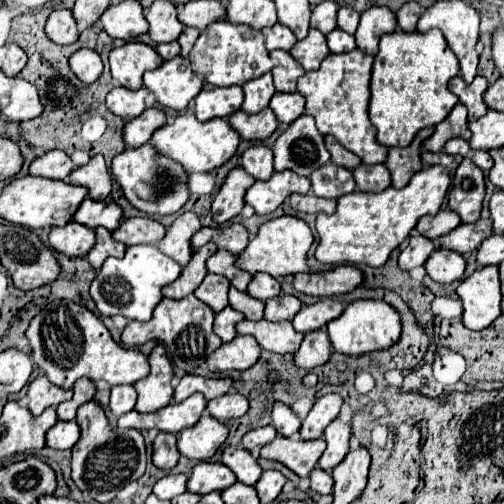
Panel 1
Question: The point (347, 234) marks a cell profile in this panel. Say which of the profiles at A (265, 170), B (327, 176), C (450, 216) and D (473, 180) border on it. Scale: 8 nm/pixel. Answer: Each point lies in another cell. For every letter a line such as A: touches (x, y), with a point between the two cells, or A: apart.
A: apart
B: touches (346, 194)
C: touches (422, 217)
D: touches (450, 185)

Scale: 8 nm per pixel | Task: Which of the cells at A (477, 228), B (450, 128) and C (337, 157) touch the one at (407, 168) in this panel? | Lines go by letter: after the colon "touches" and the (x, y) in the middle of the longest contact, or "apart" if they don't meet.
A: apart
B: touches (427, 138)
C: apart

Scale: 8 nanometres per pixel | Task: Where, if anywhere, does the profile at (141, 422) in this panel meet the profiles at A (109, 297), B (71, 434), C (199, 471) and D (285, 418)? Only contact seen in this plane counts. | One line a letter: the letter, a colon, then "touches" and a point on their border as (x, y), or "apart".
A: apart
B: apart
C: apart
D: apart

